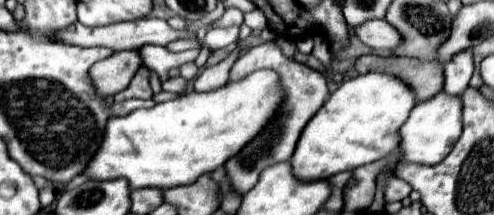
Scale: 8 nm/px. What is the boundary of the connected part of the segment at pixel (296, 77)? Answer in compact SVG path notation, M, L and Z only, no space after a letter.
M275 41L261 43L253 49L249 49L245 55L241 55L229 71L229 81L239 81L239 79L243 79L249 73L259 71L259 69L273 69L279 75L279 89L283 93L283 101L281 101L277 113L261 129L261 133L253 141L249 141L237 155L227 159L225 171L227 171L227 179L229 179L235 195L245 195L257 183L257 179L265 167L291 159L295 143L297 143L303 127L319 111L319 107L323 105L323 101L329 93L327 79L321 73L317 73L317 71L313 71L313 69L309 69L293 59L287 59Z

